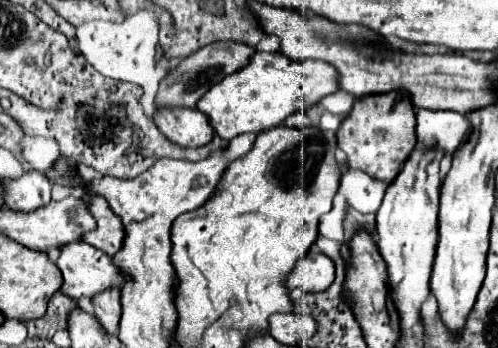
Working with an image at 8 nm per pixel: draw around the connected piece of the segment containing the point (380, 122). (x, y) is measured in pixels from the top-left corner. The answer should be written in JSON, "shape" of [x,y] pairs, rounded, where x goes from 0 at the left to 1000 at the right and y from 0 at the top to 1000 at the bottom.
{"shape":[[[807,264],[739,276],[735,287],[711,293],[707,322],[687,351],[687,368],[679,368],[679,425],[691,431],[699,483],[727,489],[747,511],[783,529],[835,420],[831,362],[831,305],[807,276]]]}

